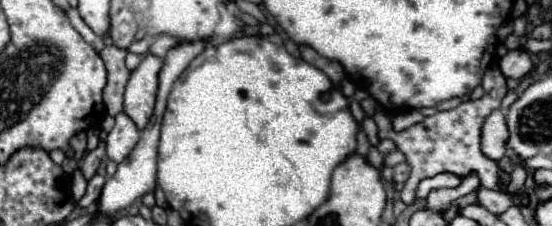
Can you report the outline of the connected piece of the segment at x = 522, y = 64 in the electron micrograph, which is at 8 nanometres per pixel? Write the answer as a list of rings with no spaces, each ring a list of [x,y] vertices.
[[[510,50],[502,60],[500,60],[500,70],[506,78],[524,78],[532,70],[532,60],[526,50]]]

